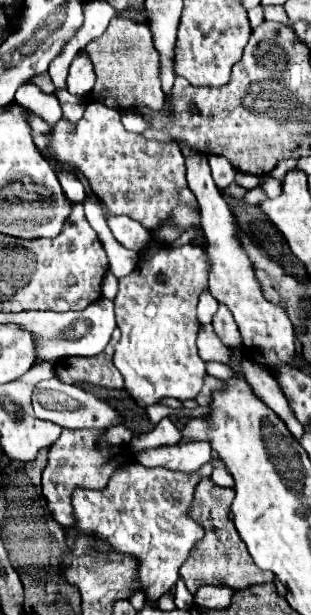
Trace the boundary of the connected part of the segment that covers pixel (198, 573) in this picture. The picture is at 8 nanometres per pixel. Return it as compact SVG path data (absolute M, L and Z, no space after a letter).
M203 478L199 486L195 488L193 502L189 506L189 516L205 528L205 536L197 546L189 552L189 558L181 566L179 574L191 594L197 592L203 584L227 584L237 590L245 590L255 584L273 582L273 572L265 572L253 564L253 558L249 556L245 544L241 544L241 538L237 536L237 530L233 522L233 514L230 510L235 497L233 488L215 486L211 478Z

